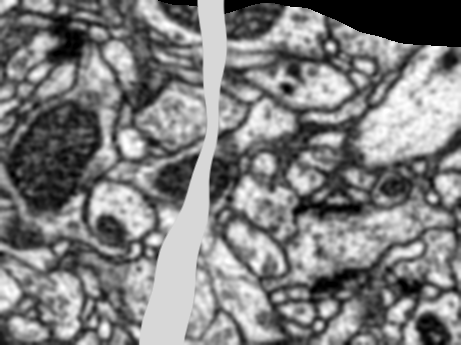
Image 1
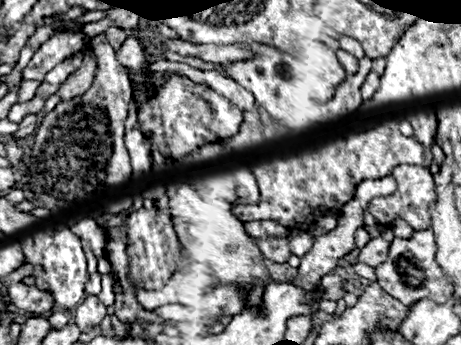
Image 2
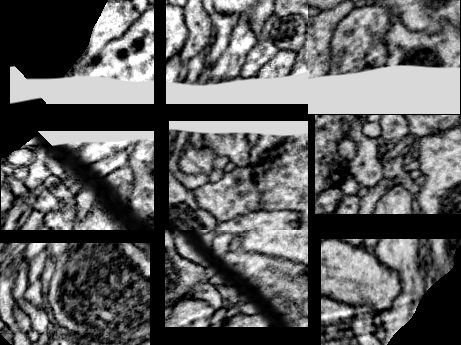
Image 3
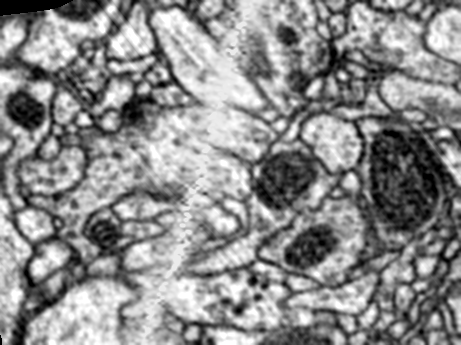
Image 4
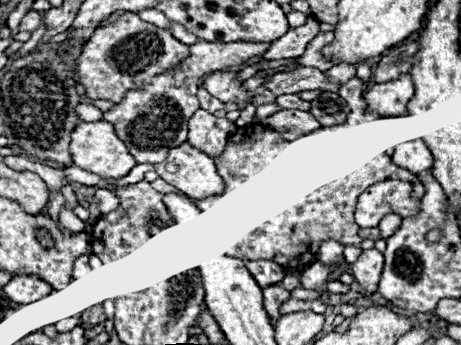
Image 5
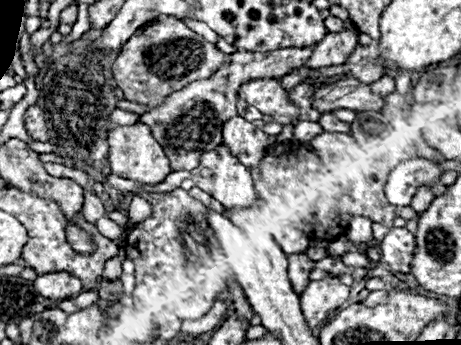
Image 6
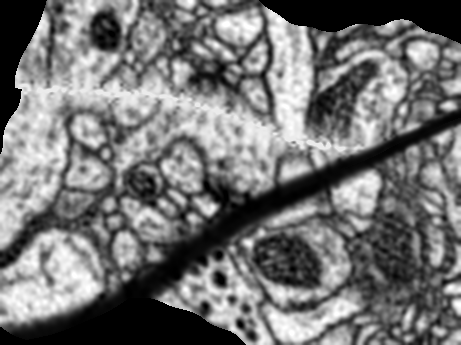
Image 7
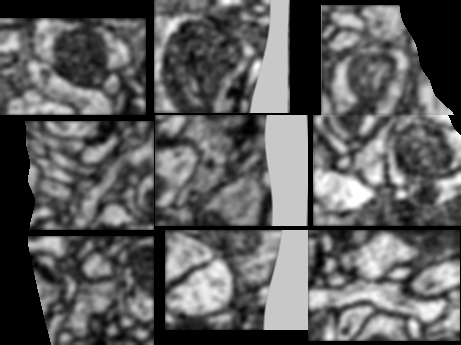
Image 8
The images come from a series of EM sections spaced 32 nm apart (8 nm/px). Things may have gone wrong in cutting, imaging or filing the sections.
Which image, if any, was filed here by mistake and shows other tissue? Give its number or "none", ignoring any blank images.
8

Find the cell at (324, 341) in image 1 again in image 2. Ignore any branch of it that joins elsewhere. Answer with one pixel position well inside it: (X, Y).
(323, 260)

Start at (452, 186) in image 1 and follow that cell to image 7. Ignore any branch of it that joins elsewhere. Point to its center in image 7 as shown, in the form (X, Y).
(89, 131)

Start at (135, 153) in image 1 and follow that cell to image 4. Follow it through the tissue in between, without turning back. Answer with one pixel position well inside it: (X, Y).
(350, 180)

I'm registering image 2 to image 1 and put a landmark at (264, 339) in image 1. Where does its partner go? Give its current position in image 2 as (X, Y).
(238, 271)

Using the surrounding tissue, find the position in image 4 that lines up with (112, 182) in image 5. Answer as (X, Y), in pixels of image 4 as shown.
(316, 112)

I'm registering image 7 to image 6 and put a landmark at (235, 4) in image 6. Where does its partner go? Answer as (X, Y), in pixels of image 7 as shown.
(209, 288)

